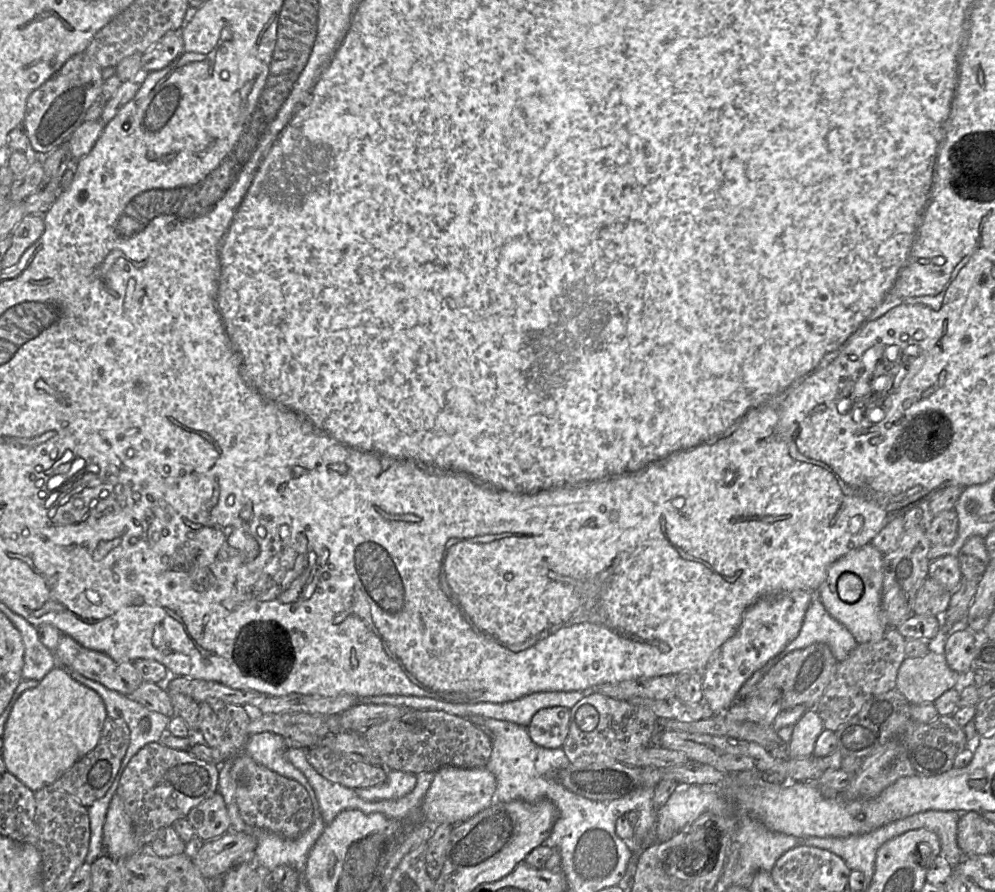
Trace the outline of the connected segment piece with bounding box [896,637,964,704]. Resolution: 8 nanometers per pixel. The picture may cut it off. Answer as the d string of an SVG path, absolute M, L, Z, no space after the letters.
M944 638L923 657L906 657L901 664L896 688L911 704L933 703L944 692L960 687L964 677L953 671L944 655Z

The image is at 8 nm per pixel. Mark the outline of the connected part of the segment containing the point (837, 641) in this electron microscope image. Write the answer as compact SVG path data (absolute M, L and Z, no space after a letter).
M814 597L809 608L806 611L803 624L798 635L789 642L786 647L773 659L771 659L763 668L756 671L740 688L735 701L741 701L743 698L750 697L749 694L754 690L756 684L769 672L769 670L787 654L794 650L802 649L815 643L827 644L837 661L842 661L848 657L850 652L858 645L853 634L838 620L832 617L824 607L818 597Z

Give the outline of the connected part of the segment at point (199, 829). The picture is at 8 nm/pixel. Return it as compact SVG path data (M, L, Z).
M219 792L193 807L186 817L199 842L216 839L231 828L227 806Z

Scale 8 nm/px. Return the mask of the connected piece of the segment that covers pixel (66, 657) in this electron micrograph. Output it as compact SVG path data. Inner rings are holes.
M61 635L53 653L64 667L125 696L143 682L132 662L116 661L103 652L82 646L67 635Z

